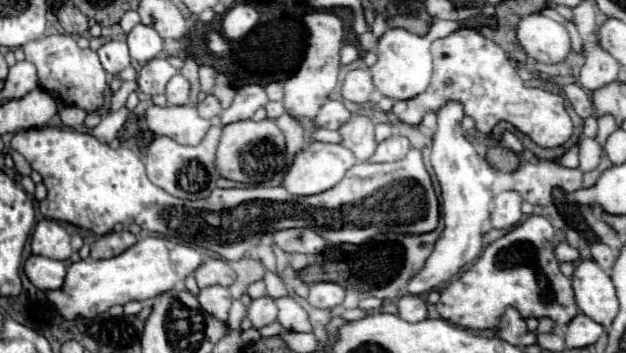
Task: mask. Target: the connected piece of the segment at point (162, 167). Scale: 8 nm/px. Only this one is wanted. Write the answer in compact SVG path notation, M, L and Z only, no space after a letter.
M211 127L203 141L197 147L179 145L169 137L155 137L147 149L145 167L149 179L165 189L167 193L181 197L181 199L207 199L211 191L217 187L217 169L215 169L215 149L221 137L221 127Z

